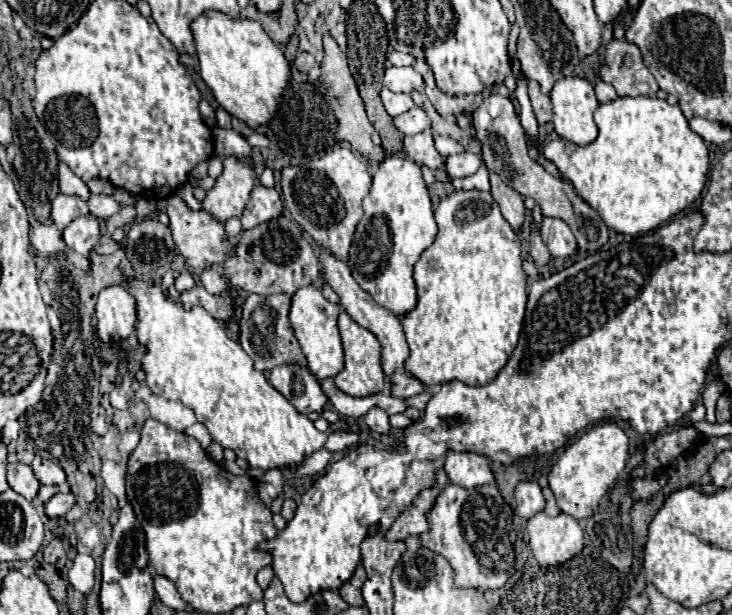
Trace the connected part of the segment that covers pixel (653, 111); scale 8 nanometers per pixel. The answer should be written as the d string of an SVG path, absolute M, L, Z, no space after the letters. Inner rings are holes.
M526 77L518 79L514 95L520 103L520 123L525 134L536 137L538 149L542 149L544 155L558 167L562 177L572 181L578 195L604 219L608 229L624 235L648 233L662 223L668 223L674 215L690 207L700 197L710 167L708 147L704 145L702 137L688 127L688 121L678 105L668 105L658 97L618 97L612 103L604 103L596 109L594 121L600 133L590 145L578 146L564 139L541 145L537 138L538 122L526 93Z

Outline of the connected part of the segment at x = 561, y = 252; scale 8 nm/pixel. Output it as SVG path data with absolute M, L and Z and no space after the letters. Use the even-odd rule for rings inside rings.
M544 219L542 239L552 257L570 257L576 253L576 239L562 219Z

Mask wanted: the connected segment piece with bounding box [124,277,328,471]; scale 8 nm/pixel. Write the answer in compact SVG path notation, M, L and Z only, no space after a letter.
M128 277L124 287L136 301L136 337L138 345L146 347L140 367L154 395L190 407L210 437L246 459L250 467L284 469L290 463L302 463L306 455L324 447L328 435L318 431L306 415L300 415L268 383L264 373L254 369L244 349L224 333L204 307L186 309L176 295L164 295L160 285L138 277Z

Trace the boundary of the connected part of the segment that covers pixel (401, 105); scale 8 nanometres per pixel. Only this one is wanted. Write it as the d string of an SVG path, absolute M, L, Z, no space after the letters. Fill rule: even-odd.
M386 87L382 89L382 101L384 101L386 111L392 117L396 117L396 115L400 115L400 113L404 113L404 111L408 111L408 109L414 107L414 101L412 101L410 95L406 95L406 93L392 93Z

